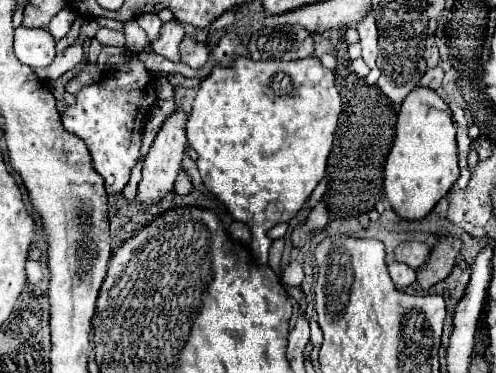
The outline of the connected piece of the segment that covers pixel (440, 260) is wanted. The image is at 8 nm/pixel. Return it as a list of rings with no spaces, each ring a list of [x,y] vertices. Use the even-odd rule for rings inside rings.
[[[447,237],[445,243],[439,241],[435,247],[433,247],[433,253],[429,257],[429,261],[425,263],[425,267],[421,267],[417,271],[417,281],[423,289],[429,289],[433,287],[435,283],[443,281],[455,267],[455,259],[461,251],[461,245],[463,241],[459,237],[453,237],[453,243],[451,239]]]

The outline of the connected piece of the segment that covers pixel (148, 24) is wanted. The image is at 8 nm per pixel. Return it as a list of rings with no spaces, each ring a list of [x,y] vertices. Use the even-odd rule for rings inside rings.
[[[141,13],[141,15],[137,17],[137,23],[149,33],[149,41],[151,41],[151,43],[159,37],[159,29],[161,29],[163,21],[159,19],[157,13]]]

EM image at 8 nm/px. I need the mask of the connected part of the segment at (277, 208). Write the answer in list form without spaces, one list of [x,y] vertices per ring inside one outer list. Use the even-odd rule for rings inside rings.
[[[239,57],[231,67],[215,67],[211,77],[201,83],[185,125],[187,139],[199,153],[197,167],[205,187],[227,207],[235,221],[251,229],[251,247],[259,265],[267,265],[267,249],[271,247],[267,231],[277,223],[291,221],[325,177],[339,115],[341,97],[335,89],[335,77],[317,57],[299,61],[251,61]]]

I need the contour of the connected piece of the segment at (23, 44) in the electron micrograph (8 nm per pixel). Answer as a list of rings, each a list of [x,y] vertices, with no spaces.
[[[15,29],[15,55],[21,63],[37,69],[47,67],[55,59],[55,39],[47,29]]]

